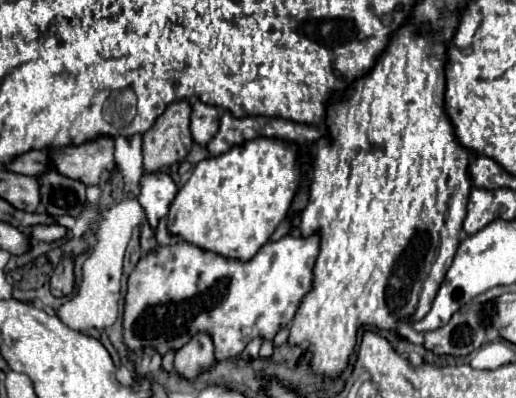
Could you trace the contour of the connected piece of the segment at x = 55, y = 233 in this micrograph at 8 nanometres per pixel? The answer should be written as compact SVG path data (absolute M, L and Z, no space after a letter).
M52 224L52 226L34 226L32 232L30 232L30 236L34 240L40 240L40 242L56 242L56 240L62 240L66 232L68 230L64 226Z

